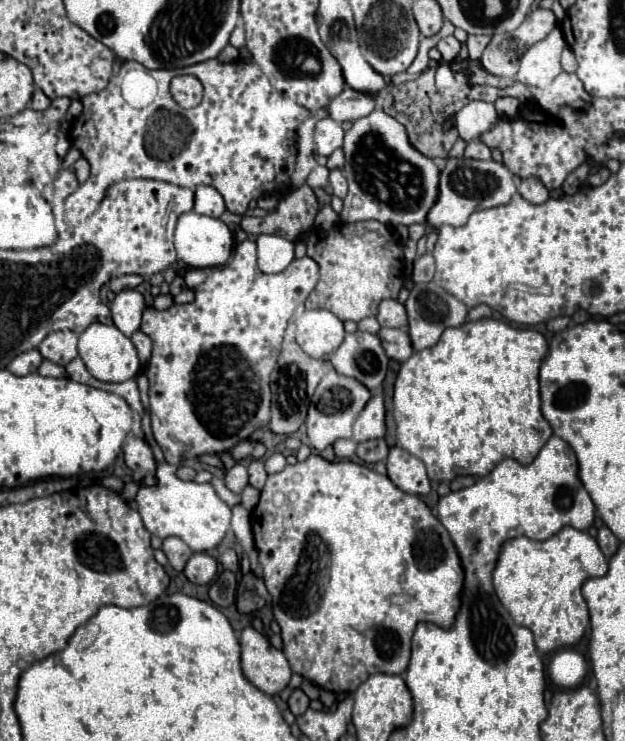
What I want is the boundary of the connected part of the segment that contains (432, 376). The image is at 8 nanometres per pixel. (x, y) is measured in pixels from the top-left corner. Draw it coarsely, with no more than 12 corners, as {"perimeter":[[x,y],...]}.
{"perimeter":[[446,329],[394,385],[398,447],[434,481],[530,465],[548,341]]}

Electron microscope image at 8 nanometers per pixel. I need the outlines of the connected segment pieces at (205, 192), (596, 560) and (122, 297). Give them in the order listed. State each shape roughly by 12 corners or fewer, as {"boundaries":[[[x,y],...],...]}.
{"boundaries":[[[208,185],[196,189],[194,213],[220,217],[222,195]],[[586,531],[506,541],[494,589],[550,653],[590,623],[608,561]],[[124,289],[109,305],[127,337],[141,326],[144,297]]]}

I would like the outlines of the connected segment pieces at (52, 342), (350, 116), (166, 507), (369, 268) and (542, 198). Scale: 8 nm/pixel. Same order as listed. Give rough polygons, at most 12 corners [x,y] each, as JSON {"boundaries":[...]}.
{"boundaries":[[[54,331],[38,347],[52,363],[78,357],[78,335]],[[352,87],[328,105],[338,123],[356,121],[376,109],[376,95]],[[160,463],[136,495],[144,527],[212,551],[230,507],[210,483],[180,481]],[[342,223],[310,247],[306,309],[376,317],[402,289],[384,223]],[[524,179],[518,193],[534,203],[546,203],[548,191],[538,179]]]}

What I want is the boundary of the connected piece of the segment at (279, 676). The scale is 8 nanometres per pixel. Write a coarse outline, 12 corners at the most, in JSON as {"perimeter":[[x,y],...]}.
{"perimeter":[[252,627],[240,635],[242,671],[268,695],[290,681],[282,651]]}

